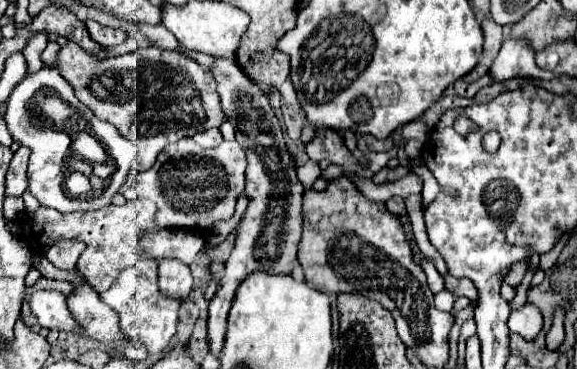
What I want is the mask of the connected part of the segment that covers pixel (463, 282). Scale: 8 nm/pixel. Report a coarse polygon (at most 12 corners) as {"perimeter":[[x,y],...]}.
{"perimeter":[[446,275],[446,289],[456,297],[476,299],[476,287],[470,279]]}

